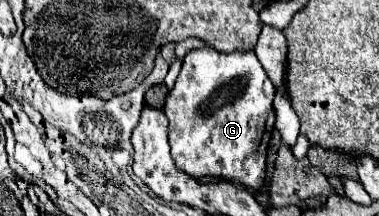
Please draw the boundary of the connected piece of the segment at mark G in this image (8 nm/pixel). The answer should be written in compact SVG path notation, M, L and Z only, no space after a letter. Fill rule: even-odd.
M211 48L191 50L183 60L181 74L163 108L165 116L169 118L169 144L177 168L195 178L223 176L223 180L239 182L253 190L259 190L265 180L267 144L271 140L275 124L273 96L275 86L253 50L235 50L229 54Z

